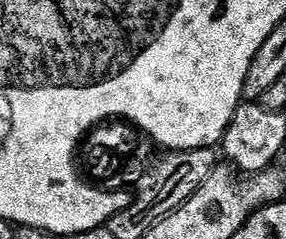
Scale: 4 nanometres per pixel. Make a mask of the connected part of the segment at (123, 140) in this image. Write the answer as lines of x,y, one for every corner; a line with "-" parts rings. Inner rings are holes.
105,113
98,117
98,127
97,131
82,129
82,133
74,137
74,145
70,148
70,173
74,173
74,181
78,181
82,189
90,189
90,193
102,193
106,197
132,197
131,190
122,185
122,177
134,177
138,169
149,167
150,156
158,147
158,137
154,137
142,121
130,122
130,113
-
124,123
129,123
130,137
118,130

